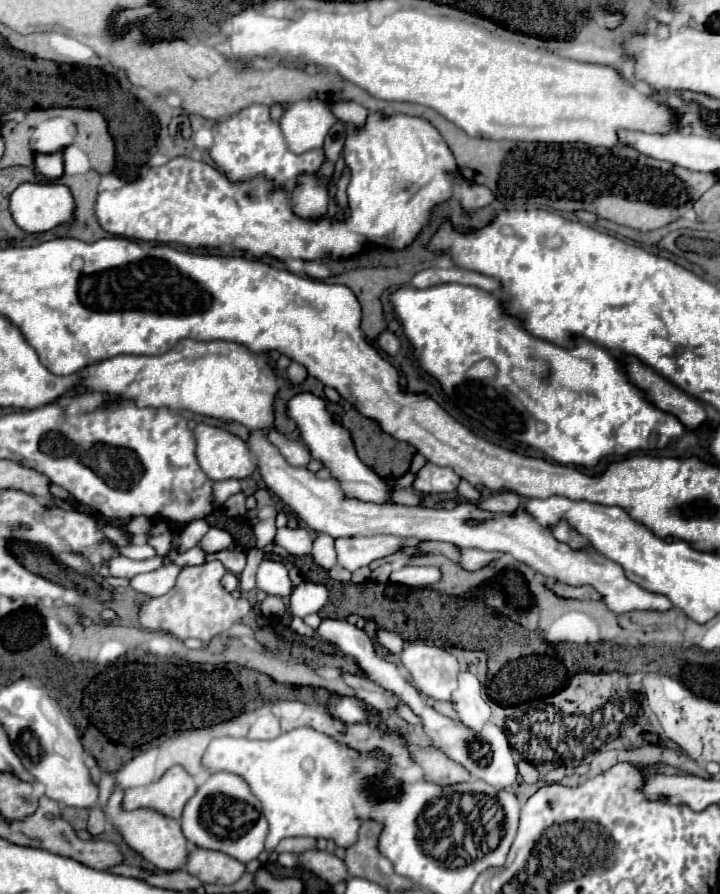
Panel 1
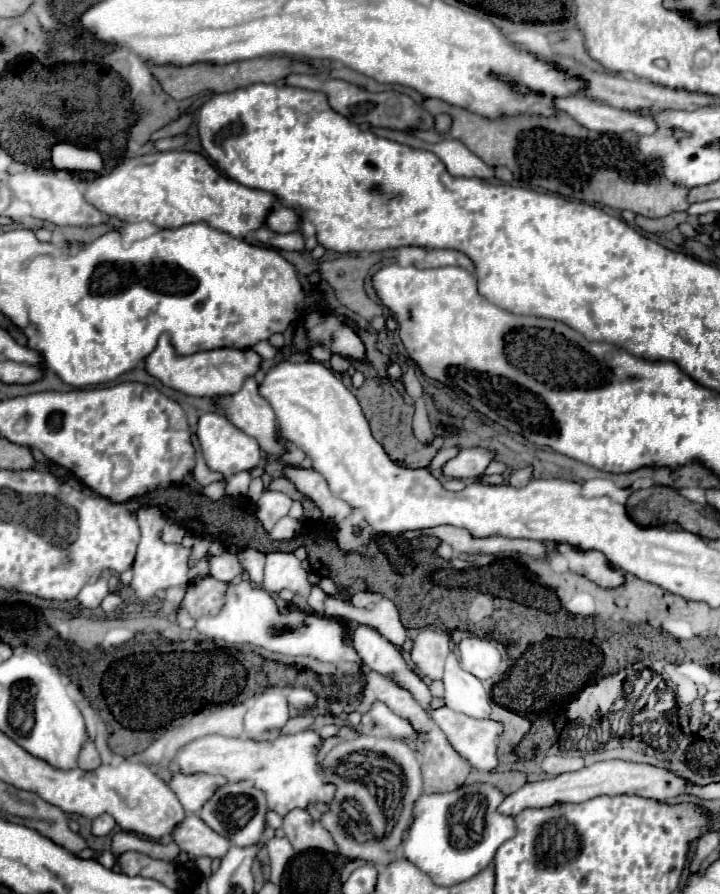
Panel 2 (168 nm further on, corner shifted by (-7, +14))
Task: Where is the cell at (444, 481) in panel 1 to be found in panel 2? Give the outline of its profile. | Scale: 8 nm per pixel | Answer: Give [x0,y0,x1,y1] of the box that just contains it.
[444,446,494,480]

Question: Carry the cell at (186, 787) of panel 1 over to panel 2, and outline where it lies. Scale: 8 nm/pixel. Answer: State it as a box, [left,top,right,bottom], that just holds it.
[170,772,228,814]

